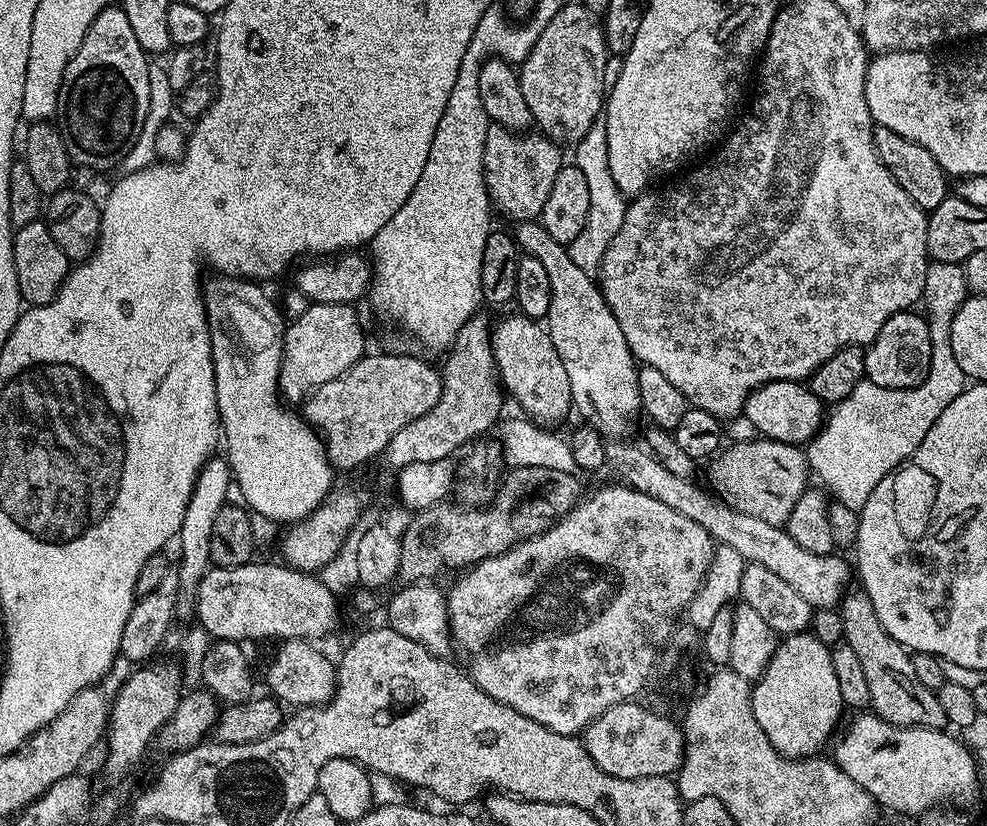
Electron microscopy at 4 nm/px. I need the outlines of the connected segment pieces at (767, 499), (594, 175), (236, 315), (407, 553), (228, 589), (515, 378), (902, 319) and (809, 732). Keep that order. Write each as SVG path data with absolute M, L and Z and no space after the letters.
M763 438L732 442L711 464L715 495L739 512L762 518L762 522L770 522L770 526L785 527L790 513L794 511L794 502L798 502L810 486L807 451L795 444Z
M602 126L576 141L574 151L576 151L575 166L578 170L582 170L590 190L590 211L586 217L586 226L582 226L582 234L578 234L578 238L574 238L574 242L570 242L566 247L570 258L574 258L580 269L595 273L614 234L622 230L628 204L625 196L618 190L618 185L614 183L614 177L610 175L610 150L606 146L606 130Z
M212 274L212 277L205 279L202 284L202 295L204 297L204 309L208 319L208 329L210 330L210 350L212 351L212 361L214 362L214 386L216 387L216 401L218 408L216 412L220 416L220 426L222 429L222 448L225 448L226 459L232 467L232 479L241 488L243 497L246 498L247 507L252 512L264 515L268 520L275 521L280 526L291 526L297 520L305 520L327 496L331 496L334 491L332 485L332 475L334 469L332 463L328 461L328 452L324 449L324 442L320 439L319 432L304 419L299 411L293 410L287 403L282 402L280 395L280 363L284 361L284 330L285 321L282 319L282 312L272 300L263 292L259 283L235 276L221 276Z
M543 466L512 468L508 473L492 504L459 508L456 504L441 502L417 511L400 536L402 556L398 578L406 584L424 582L436 578L432 576L443 568L464 570L492 556L500 556L515 544L554 527L582 499L579 475Z
M253 561L240 567L209 567L208 572L199 583L198 598L196 599L196 620L199 627L213 639L234 642L276 638L275 640L307 640L319 641L332 633L340 622L337 595L329 590L322 580L313 573L298 571L288 565L277 562Z
M515 314L504 316L491 325L492 357L503 391L516 399L519 410L527 419L541 426L556 426L567 412L573 411L570 377L562 367L562 358L550 342L547 327L539 320Z
M915 311L899 312L886 320L886 325L878 332L872 343L865 349L864 373L876 386L886 389L908 389L925 379L932 360L932 339L928 321Z
M808 630L785 635L777 643L764 673L752 684L752 709L754 718L758 718L758 726L762 726L766 738L770 738L770 746L774 746L780 755L807 758L823 753L828 739L833 735L832 740L837 735L840 715L845 715L846 712L842 702L842 689L838 687L838 677L834 675L832 648L818 642L818 638L814 638Z

